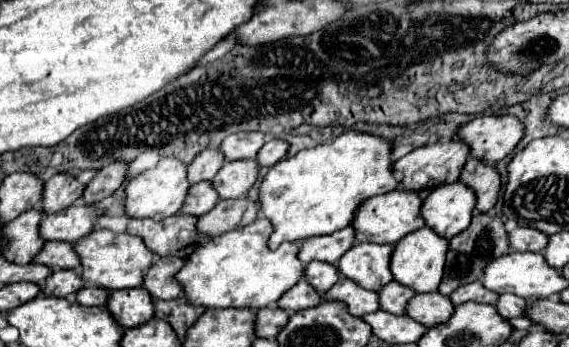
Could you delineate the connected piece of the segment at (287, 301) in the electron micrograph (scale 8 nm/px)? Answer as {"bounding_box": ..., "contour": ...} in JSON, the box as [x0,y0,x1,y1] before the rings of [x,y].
{"bounding_box":[278,278,322,310],"contour":[[[302,278],[296,286],[292,286],[278,302],[280,308],[284,310],[304,310],[304,308],[312,308],[312,306],[318,306],[322,302],[322,296],[312,288],[308,286],[308,282]]]}

